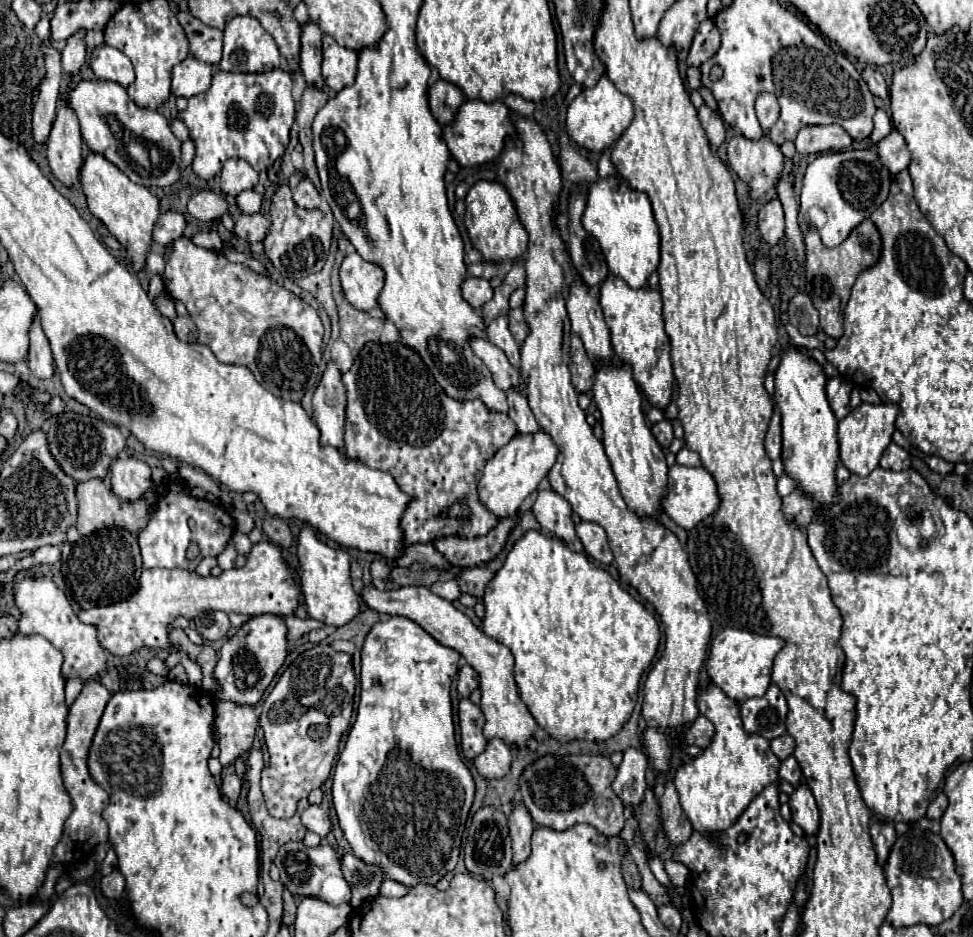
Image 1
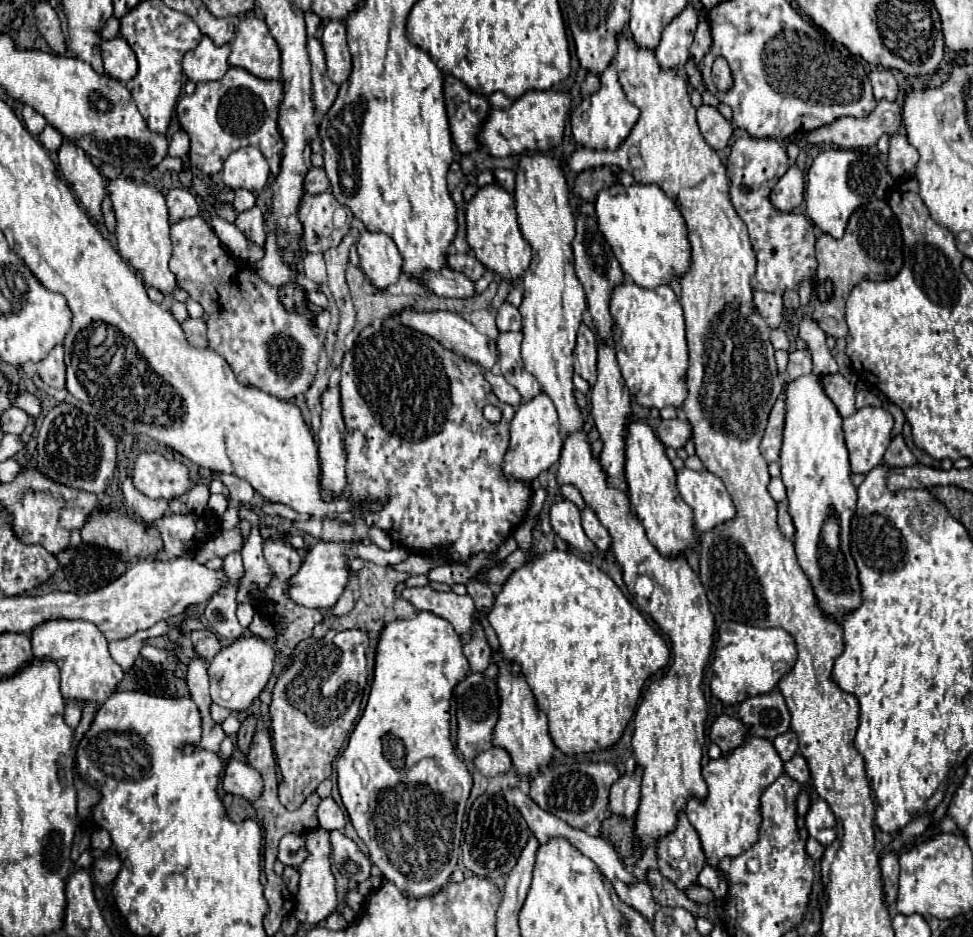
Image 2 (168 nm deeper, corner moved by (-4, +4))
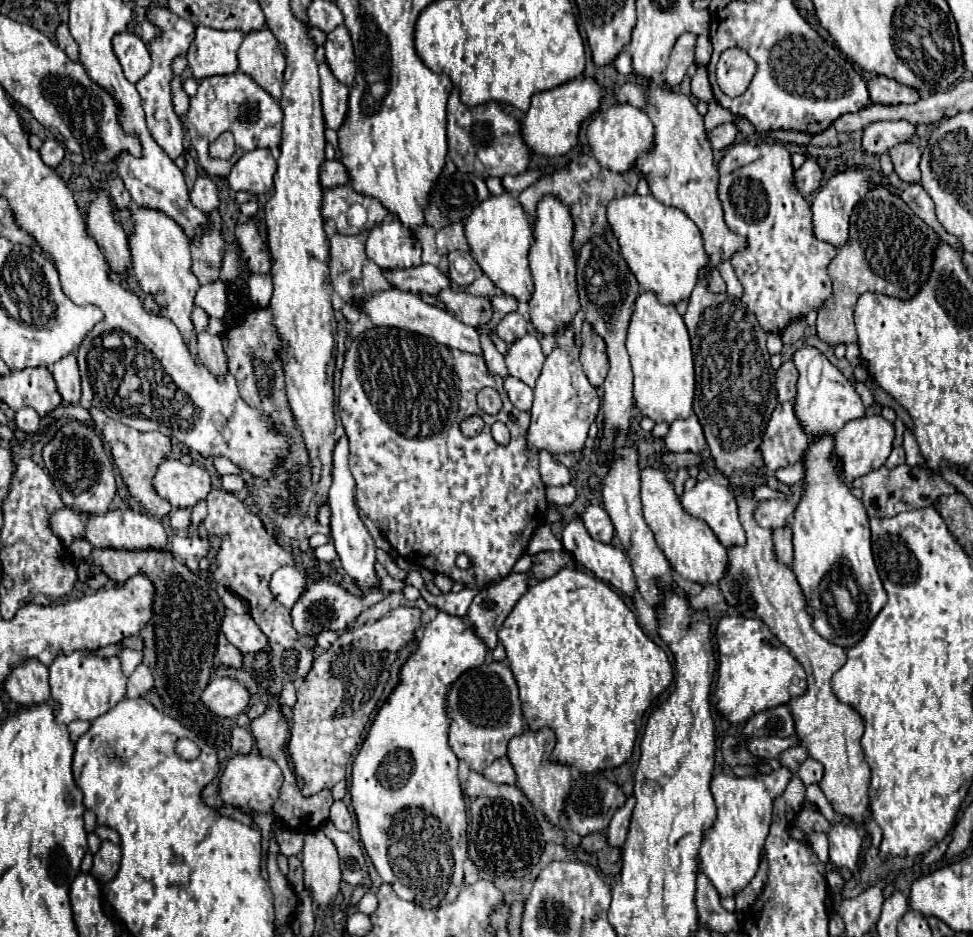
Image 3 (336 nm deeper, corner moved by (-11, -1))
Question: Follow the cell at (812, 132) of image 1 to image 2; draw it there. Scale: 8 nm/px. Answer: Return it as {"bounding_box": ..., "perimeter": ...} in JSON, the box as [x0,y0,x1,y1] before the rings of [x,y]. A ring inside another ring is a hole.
{"bounding_box":[807,99,901,149],"perimeter":[[[881,99],[867,117],[841,117],[831,125],[807,133],[809,143],[835,143],[843,149],[865,149],[877,145],[881,135],[893,135],[901,127],[901,107]]]}

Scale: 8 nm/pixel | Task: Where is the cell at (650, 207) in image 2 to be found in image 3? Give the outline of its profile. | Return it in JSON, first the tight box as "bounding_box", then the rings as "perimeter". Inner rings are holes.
{"bounding_box":[608,194,708,304],"perimeter":[[[630,194],[608,204],[608,224],[620,244],[620,254],[642,290],[656,292],[662,304],[678,304],[690,298],[698,270],[706,266],[708,258],[698,226],[680,208],[666,206],[652,194]]]}

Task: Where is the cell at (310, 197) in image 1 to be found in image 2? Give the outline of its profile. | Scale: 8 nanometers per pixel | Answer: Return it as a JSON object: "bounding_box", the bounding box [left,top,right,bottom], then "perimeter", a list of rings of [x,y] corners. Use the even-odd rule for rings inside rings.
{"bounding_box":[305,167,329,193],"perimeter":[[[311,167],[307,177],[305,177],[305,191],[307,193],[323,193],[329,189],[329,179],[325,175],[325,169],[319,169],[319,167]]]}

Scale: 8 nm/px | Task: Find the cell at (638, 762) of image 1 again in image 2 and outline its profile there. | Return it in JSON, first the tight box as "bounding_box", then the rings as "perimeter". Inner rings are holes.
{"bounding_box":[609,767,641,819],"perimeter":[[[637,767],[633,773],[625,773],[609,793],[609,813],[621,815],[625,819],[633,819],[639,807],[639,789],[641,789],[641,769]]]}

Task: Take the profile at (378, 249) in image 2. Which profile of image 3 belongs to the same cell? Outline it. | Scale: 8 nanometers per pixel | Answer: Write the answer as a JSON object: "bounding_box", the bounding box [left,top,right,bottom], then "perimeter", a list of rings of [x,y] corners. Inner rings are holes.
{"bounding_box":[366,222,420,270],"perimeter":[[[398,222],[376,224],[366,242],[366,254],[380,270],[406,270],[420,266],[420,242]]]}

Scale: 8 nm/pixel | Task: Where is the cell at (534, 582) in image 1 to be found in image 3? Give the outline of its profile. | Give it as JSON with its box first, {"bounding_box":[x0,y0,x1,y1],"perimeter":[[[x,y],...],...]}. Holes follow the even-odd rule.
{"bounding_box":[498,568,674,772],"perimeter":[[[562,568],[554,576],[544,578],[538,584],[530,586],[526,590],[526,594],[516,602],[516,606],[512,608],[508,618],[504,620],[502,628],[498,630],[498,638],[500,638],[500,642],[506,648],[510,670],[512,670],[516,682],[518,682],[518,688],[520,688],[520,702],[522,702],[522,714],[526,718],[526,724],[532,730],[540,730],[544,726],[552,728],[556,732],[556,748],[552,752],[552,758],[556,762],[560,762],[560,764],[576,766],[580,772],[598,772],[598,770],[604,770],[604,768],[614,768],[614,766],[624,764],[630,758],[630,754],[632,754],[632,748],[634,748],[634,742],[636,742],[636,734],[638,734],[638,730],[642,726],[642,718],[644,718],[648,706],[652,704],[652,698],[662,694],[670,686],[670,682],[674,678],[672,664],[670,664],[666,652],[660,646],[656,646],[644,634],[644,630],[640,628],[634,612],[626,606],[622,596],[610,584],[606,584],[604,580],[596,578],[590,572],[578,570],[578,568]]]}

